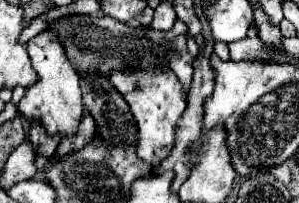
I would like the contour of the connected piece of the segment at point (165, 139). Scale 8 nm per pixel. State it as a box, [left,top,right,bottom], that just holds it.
[109,70,185,166]

